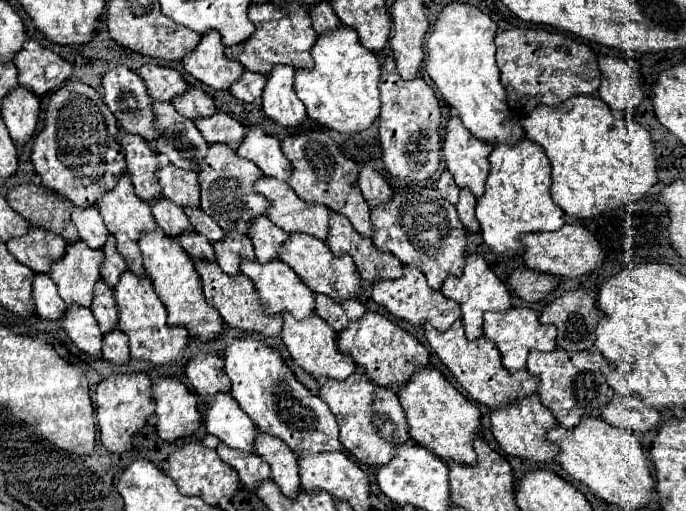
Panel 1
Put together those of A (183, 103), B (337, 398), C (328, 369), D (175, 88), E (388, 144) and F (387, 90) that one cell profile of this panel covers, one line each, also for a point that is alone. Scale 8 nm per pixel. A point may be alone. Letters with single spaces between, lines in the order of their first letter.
A
B
C
D
E F

